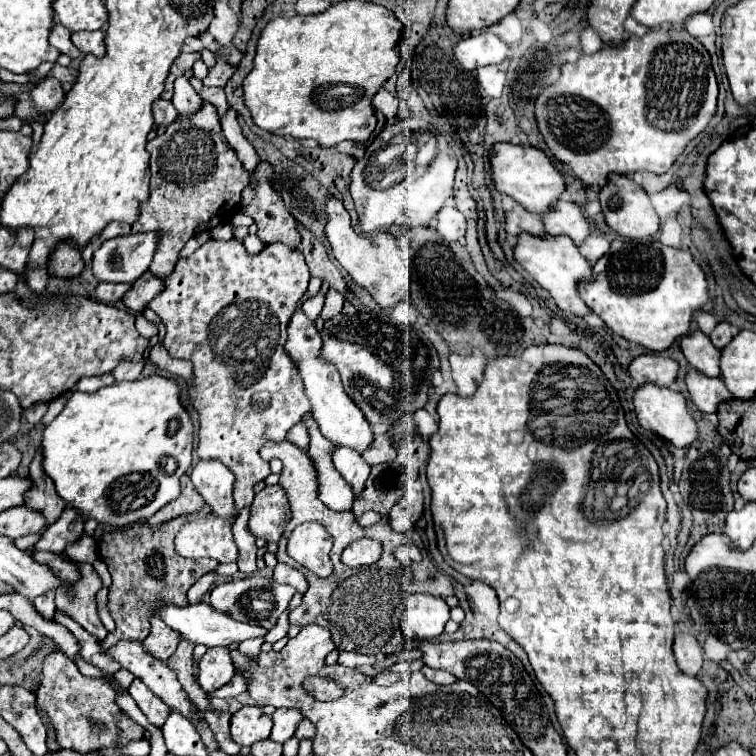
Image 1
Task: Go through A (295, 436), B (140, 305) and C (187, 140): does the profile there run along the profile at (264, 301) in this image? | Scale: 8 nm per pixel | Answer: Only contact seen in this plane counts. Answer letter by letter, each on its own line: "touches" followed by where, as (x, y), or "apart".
A: touches (291, 427)
B: touches (158, 293)
C: touches (173, 270)

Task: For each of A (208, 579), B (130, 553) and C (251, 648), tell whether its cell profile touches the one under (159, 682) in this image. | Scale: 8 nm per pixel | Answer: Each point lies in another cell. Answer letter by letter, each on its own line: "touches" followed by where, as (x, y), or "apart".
A: apart
B: touches (122, 641)
C: apart

